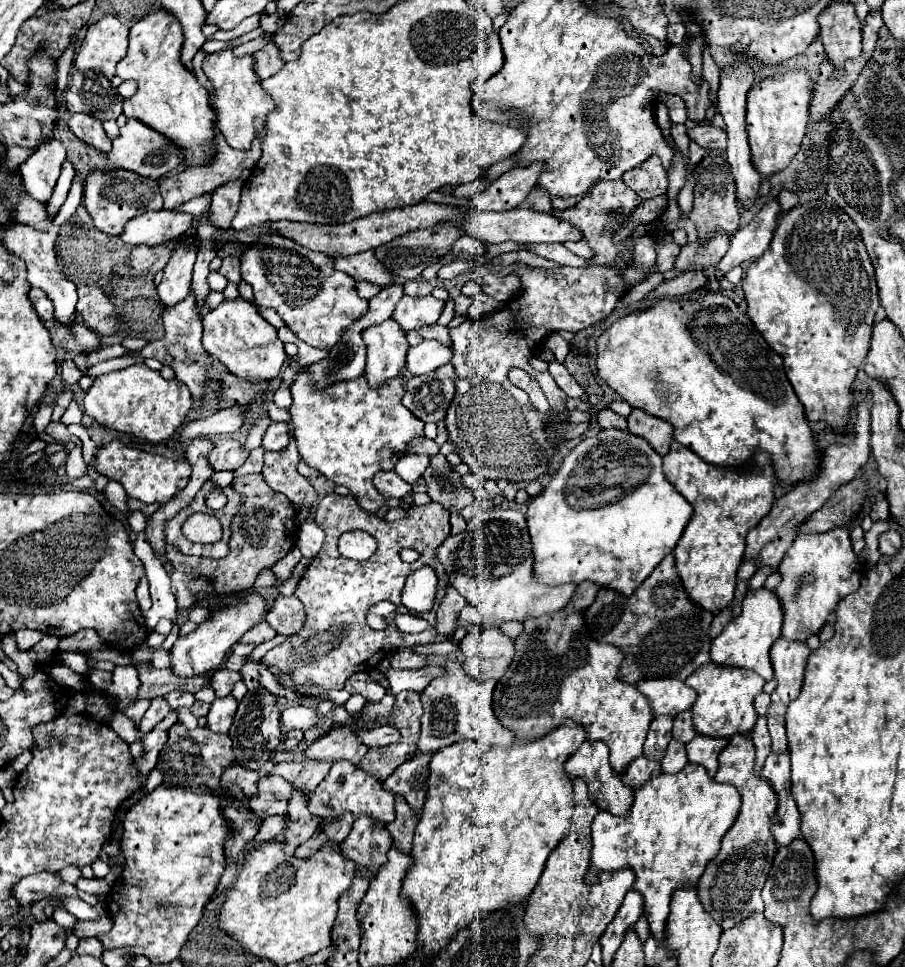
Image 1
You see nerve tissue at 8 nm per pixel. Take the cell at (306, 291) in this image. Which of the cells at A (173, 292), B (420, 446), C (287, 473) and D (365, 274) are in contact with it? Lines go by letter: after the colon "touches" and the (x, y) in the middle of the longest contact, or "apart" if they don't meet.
A: apart
B: apart
C: apart
D: touches (342, 270)

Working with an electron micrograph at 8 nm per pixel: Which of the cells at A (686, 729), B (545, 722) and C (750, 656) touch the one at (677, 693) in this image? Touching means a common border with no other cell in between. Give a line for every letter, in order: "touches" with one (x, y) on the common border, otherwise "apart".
A: touches (680, 712)
B: touches (645, 698)
C: apart

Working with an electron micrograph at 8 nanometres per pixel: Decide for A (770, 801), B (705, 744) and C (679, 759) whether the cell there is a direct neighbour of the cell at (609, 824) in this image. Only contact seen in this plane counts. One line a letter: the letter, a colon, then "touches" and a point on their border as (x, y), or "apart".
A: touches (728, 828)
B: touches (704, 768)
C: touches (673, 773)

